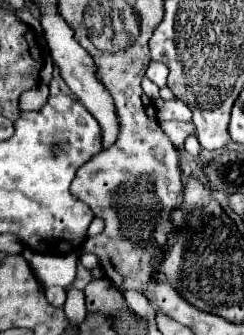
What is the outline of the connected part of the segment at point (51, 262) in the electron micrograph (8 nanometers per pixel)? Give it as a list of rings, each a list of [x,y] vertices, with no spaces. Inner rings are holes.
[[[31,249],[23,251],[23,257],[33,267],[41,285],[61,285],[69,287],[75,281],[77,271],[77,257],[75,253],[67,255],[43,255]]]

